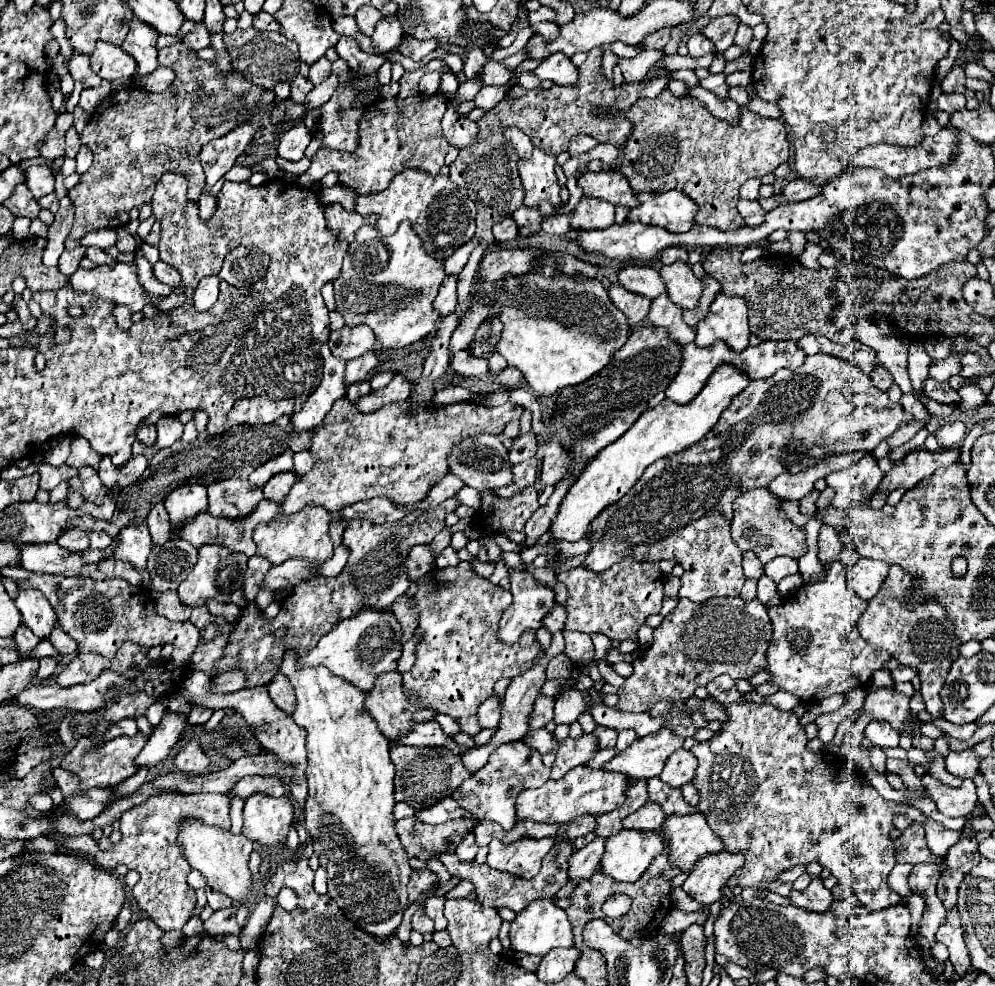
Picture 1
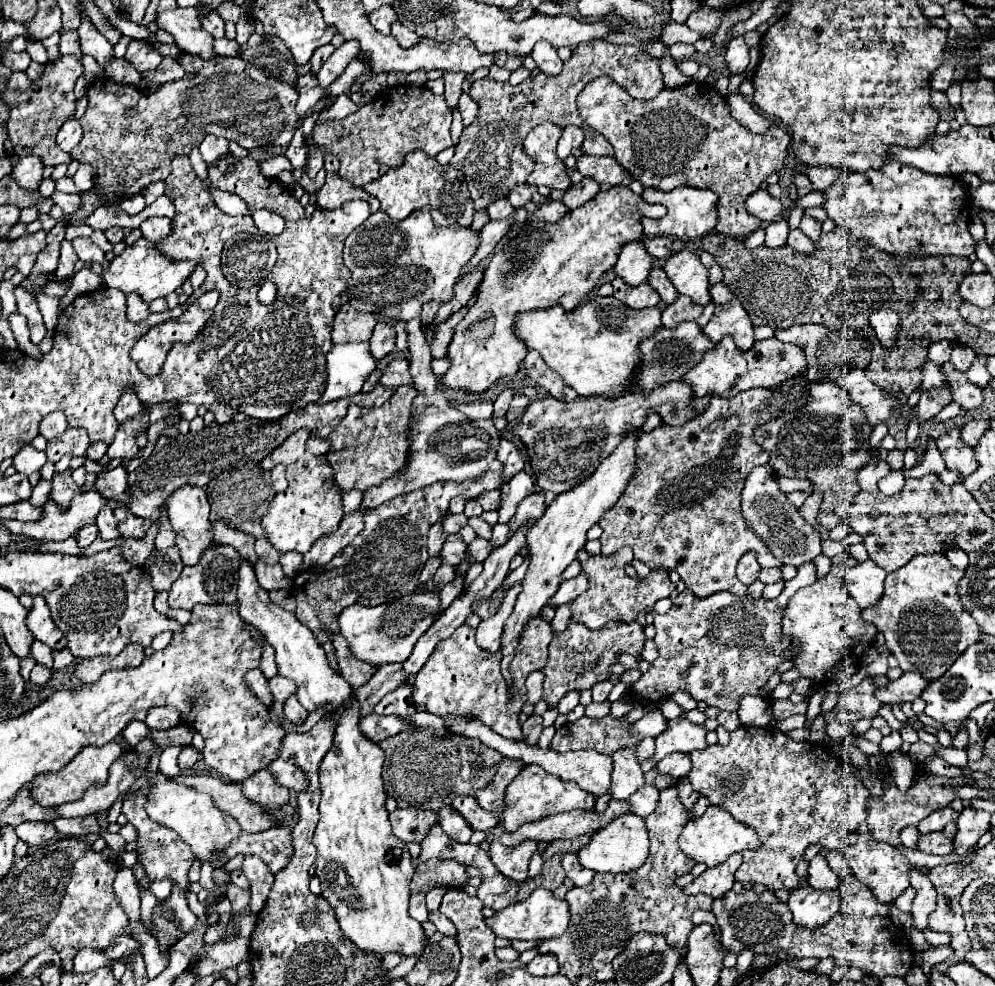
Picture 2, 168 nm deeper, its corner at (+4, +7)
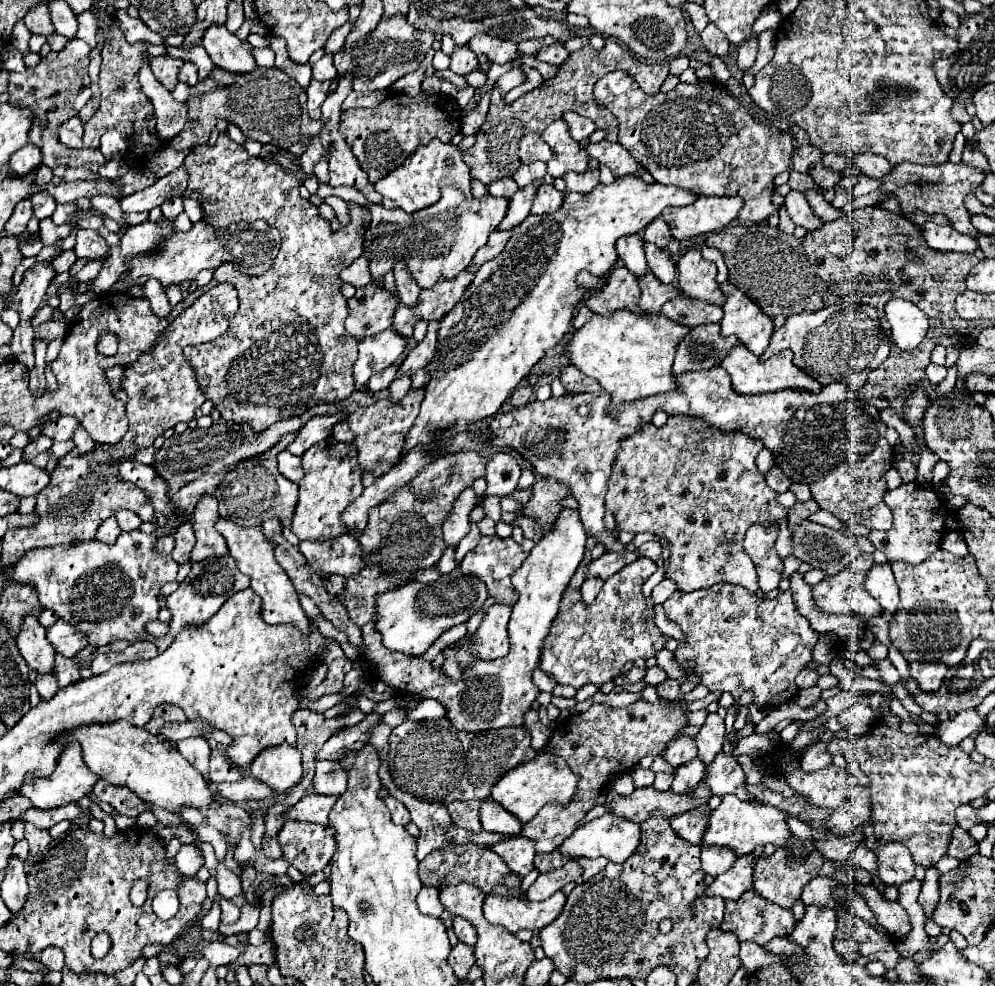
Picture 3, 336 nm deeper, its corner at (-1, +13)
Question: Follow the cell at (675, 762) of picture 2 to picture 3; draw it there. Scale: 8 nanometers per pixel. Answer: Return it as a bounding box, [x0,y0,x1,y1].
[664,735,696,767]

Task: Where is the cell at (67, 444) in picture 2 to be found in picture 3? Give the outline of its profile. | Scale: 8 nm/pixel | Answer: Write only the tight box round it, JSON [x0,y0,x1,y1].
[42,415,78,441]

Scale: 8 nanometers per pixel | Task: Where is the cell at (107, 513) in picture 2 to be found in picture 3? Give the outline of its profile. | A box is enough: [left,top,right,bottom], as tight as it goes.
[116,511,142,531]

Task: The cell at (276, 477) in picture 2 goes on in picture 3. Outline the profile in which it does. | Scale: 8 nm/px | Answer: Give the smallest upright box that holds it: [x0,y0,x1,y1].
[278,451,304,483]

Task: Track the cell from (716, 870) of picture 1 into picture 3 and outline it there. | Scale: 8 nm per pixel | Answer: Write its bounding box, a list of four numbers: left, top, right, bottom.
[708,855,754,899]

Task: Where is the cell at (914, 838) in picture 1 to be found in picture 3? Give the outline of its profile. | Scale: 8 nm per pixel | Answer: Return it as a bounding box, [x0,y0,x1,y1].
[948,827,978,861]

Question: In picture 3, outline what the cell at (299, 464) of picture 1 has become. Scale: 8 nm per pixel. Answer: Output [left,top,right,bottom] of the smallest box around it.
[332,421,354,443]

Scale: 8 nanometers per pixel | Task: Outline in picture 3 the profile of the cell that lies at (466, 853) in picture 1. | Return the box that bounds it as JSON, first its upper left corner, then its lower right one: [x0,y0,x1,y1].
[448,801,482,833]

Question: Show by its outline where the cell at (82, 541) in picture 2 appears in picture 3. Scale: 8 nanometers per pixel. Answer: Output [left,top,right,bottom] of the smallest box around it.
[96,517,120,545]

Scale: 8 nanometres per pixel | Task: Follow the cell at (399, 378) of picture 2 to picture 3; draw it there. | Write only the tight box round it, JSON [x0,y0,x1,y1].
[390,373,410,403]

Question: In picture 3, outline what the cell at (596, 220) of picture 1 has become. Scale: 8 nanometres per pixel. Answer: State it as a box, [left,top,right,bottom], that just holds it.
[564,169,600,193]

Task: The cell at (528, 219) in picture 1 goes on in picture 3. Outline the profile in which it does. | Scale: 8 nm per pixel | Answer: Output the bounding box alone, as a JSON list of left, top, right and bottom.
[512,161,546,187]

